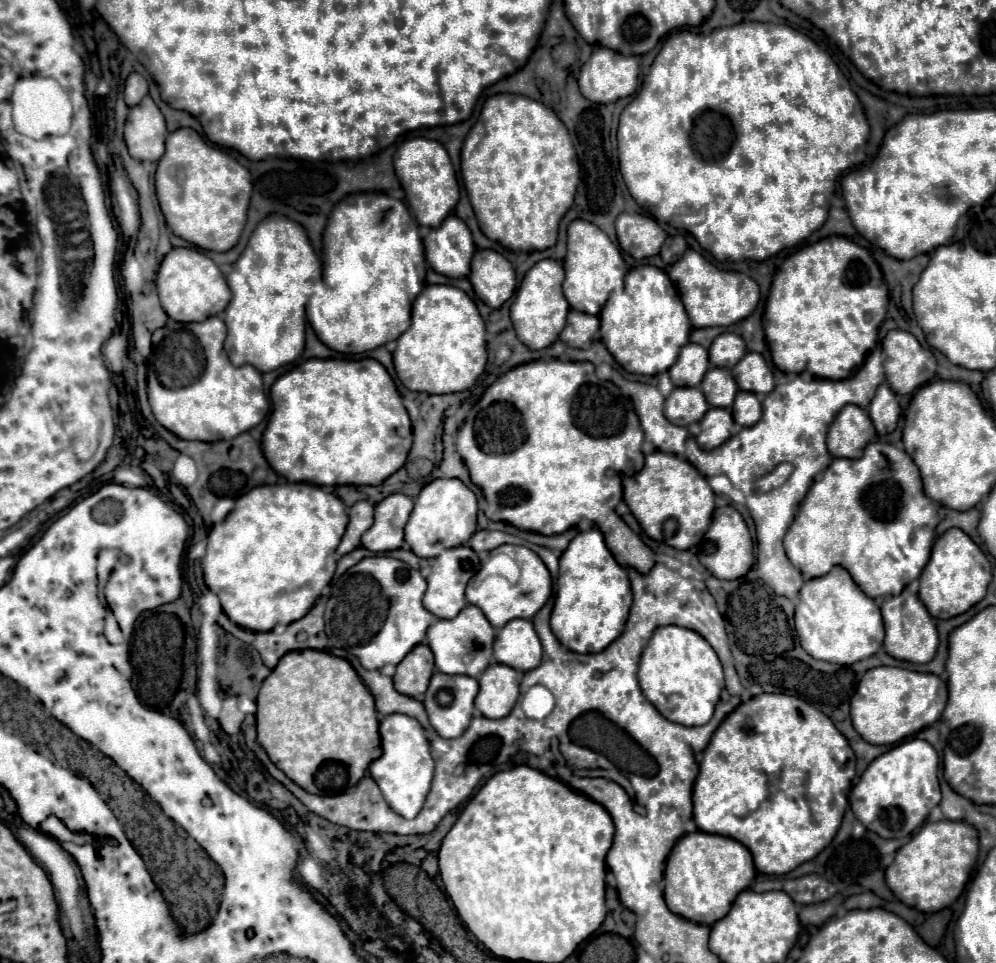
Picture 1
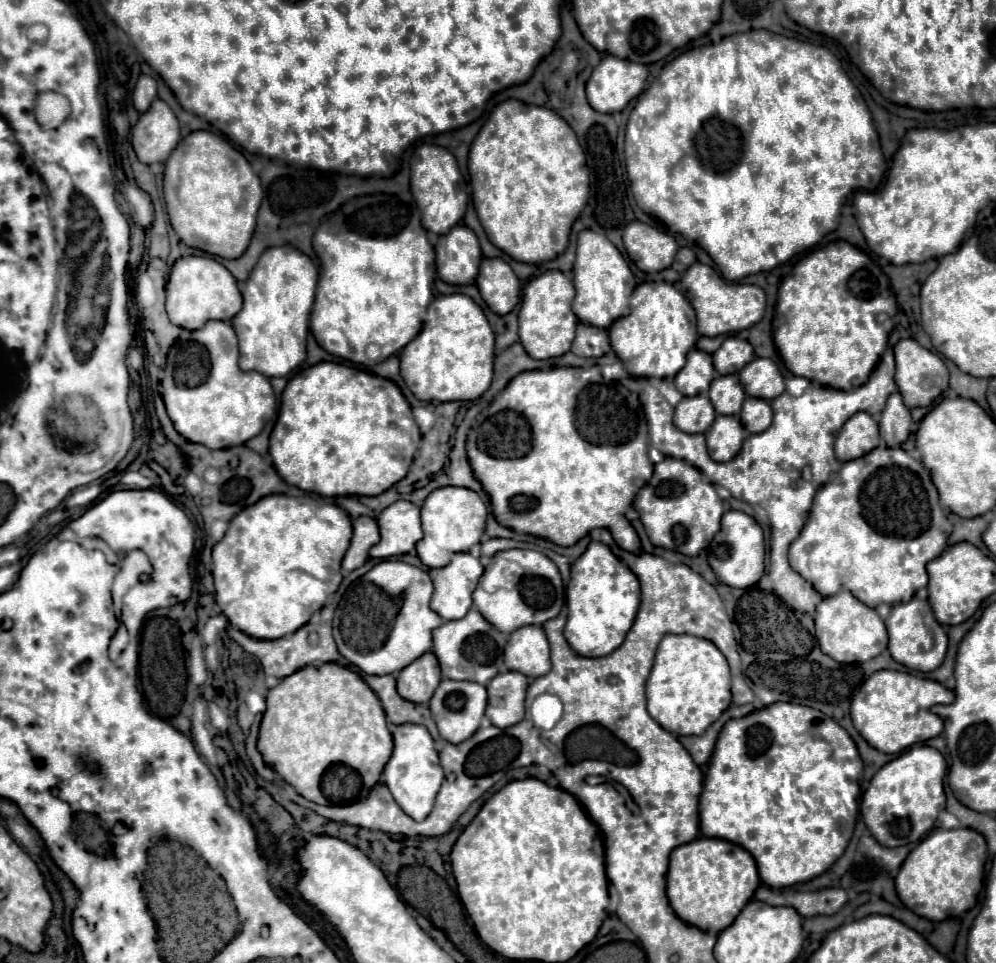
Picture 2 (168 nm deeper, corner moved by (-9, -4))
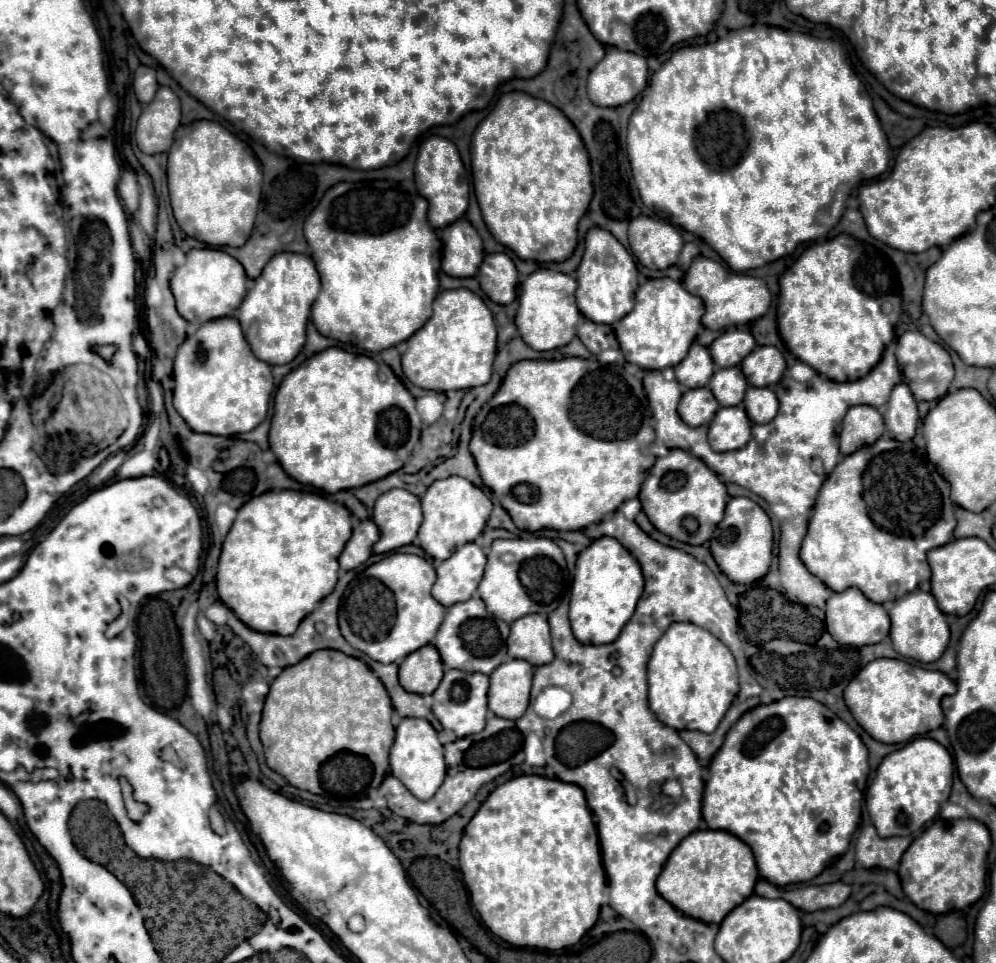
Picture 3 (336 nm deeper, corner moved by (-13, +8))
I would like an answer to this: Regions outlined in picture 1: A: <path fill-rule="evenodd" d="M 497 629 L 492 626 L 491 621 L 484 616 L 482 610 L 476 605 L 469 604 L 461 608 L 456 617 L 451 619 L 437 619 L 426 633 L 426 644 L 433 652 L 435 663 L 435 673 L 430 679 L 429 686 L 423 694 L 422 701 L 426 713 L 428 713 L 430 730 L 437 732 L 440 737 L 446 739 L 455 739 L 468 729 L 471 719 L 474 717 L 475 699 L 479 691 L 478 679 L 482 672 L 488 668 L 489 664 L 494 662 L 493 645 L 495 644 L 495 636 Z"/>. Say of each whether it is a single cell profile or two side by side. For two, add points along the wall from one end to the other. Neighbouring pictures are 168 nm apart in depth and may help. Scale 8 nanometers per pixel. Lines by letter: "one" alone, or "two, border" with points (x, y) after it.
A: two, border (435, 671), (448, 674), (464, 674), (477, 679)

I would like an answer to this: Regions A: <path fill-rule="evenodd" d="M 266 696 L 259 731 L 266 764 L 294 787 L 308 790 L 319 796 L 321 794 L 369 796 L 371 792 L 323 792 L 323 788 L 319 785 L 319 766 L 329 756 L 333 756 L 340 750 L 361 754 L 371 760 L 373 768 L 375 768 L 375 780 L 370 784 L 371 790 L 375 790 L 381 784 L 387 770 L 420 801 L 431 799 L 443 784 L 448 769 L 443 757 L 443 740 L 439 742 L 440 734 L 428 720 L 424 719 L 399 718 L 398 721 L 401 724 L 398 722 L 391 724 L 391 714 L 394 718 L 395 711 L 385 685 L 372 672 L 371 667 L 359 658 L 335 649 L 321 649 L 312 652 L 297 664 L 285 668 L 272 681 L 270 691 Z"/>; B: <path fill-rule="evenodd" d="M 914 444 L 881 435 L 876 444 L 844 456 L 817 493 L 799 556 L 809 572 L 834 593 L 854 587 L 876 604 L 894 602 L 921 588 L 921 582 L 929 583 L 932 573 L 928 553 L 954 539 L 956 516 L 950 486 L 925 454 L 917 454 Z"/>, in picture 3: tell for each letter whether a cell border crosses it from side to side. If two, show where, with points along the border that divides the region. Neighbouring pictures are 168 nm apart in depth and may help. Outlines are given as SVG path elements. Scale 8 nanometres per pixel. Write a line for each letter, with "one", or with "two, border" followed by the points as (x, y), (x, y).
A: two, border (395, 724), (395, 733), (388, 754), (389, 769)
B: one

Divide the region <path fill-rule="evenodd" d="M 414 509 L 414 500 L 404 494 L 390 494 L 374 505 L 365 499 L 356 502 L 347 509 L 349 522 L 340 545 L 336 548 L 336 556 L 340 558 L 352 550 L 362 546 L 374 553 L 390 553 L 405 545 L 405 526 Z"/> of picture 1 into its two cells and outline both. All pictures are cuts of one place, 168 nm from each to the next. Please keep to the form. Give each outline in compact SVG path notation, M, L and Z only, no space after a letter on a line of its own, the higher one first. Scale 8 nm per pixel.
M390 494L375 505L373 523L361 537L361 546L374 553L390 553L405 545L405 526L414 500L404 494Z
M365 499L356 502L347 509L349 522L340 545L336 548L336 556L340 558L361 546L361 537L372 526L375 505Z

